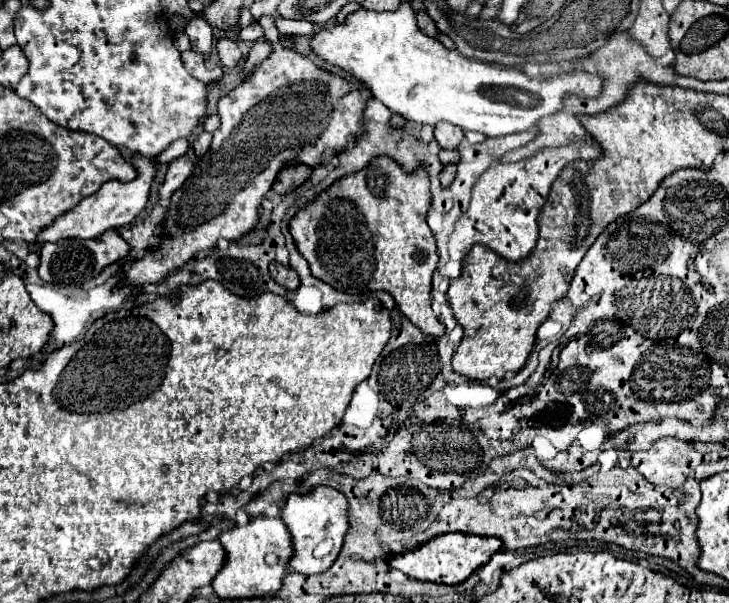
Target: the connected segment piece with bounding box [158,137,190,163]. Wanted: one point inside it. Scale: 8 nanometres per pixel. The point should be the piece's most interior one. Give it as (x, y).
(180, 146)

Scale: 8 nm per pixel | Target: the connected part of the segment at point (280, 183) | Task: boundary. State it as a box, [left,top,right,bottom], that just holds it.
[272,163,312,193]

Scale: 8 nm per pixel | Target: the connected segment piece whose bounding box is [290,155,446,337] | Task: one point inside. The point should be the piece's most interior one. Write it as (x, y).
(368, 231)

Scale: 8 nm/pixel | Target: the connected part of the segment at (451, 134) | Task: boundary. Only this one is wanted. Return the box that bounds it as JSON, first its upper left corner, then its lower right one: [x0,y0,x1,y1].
[434,123,464,149]

